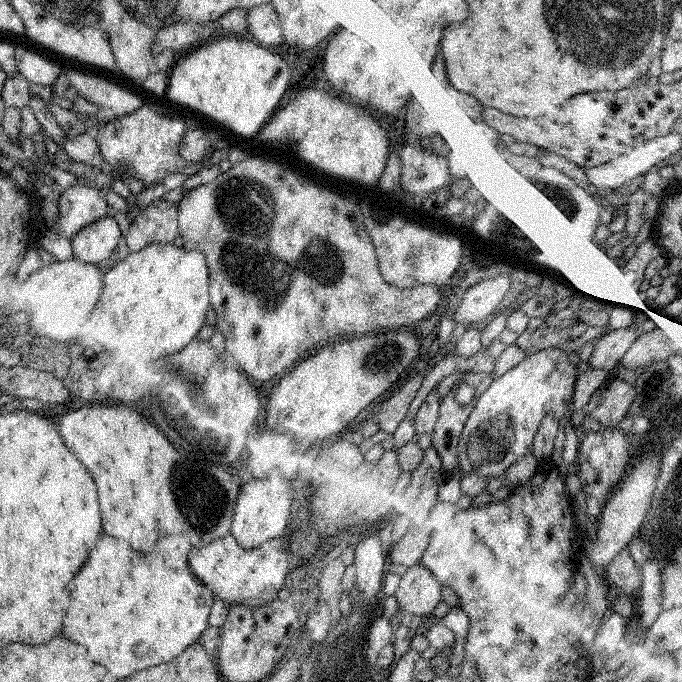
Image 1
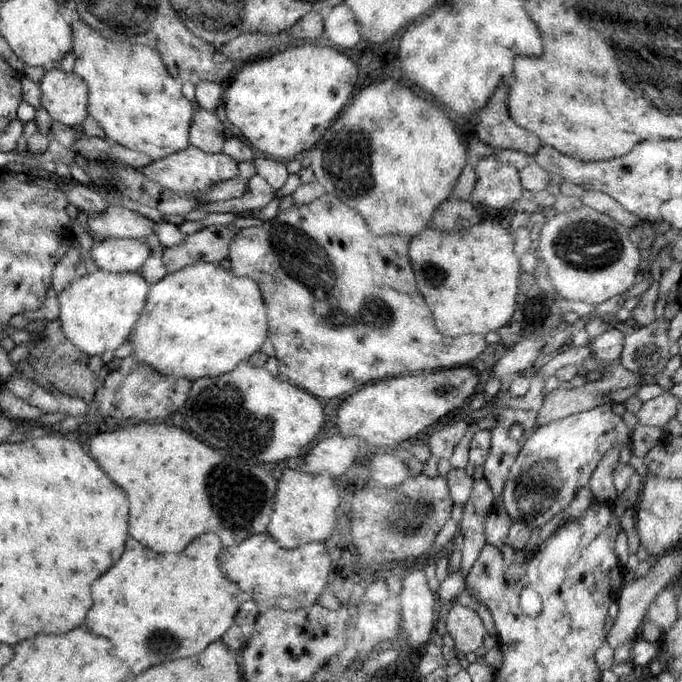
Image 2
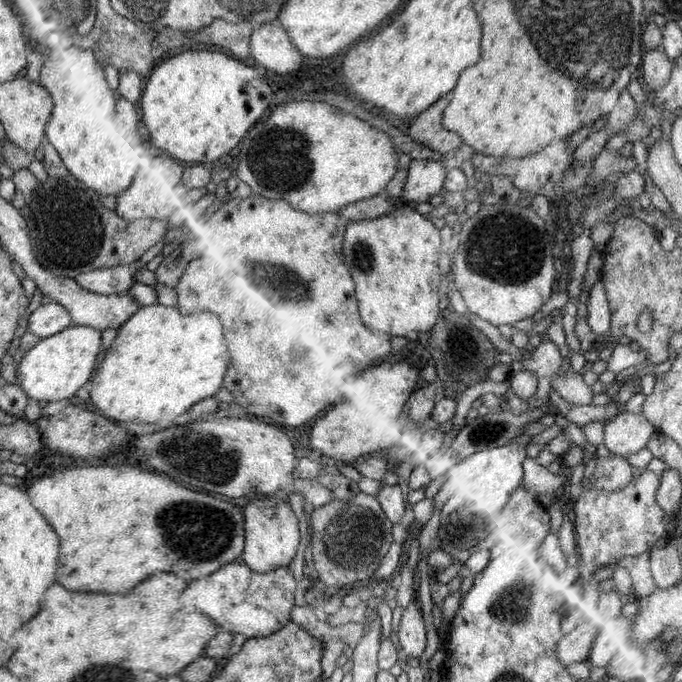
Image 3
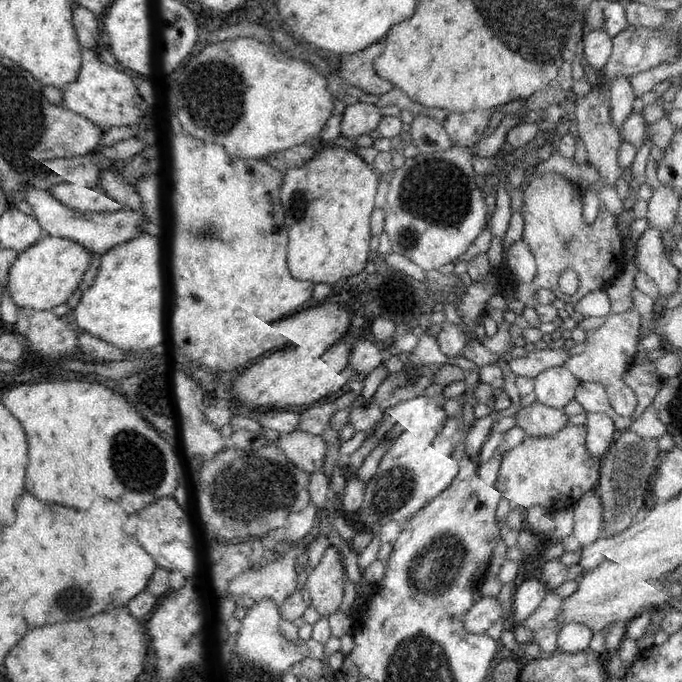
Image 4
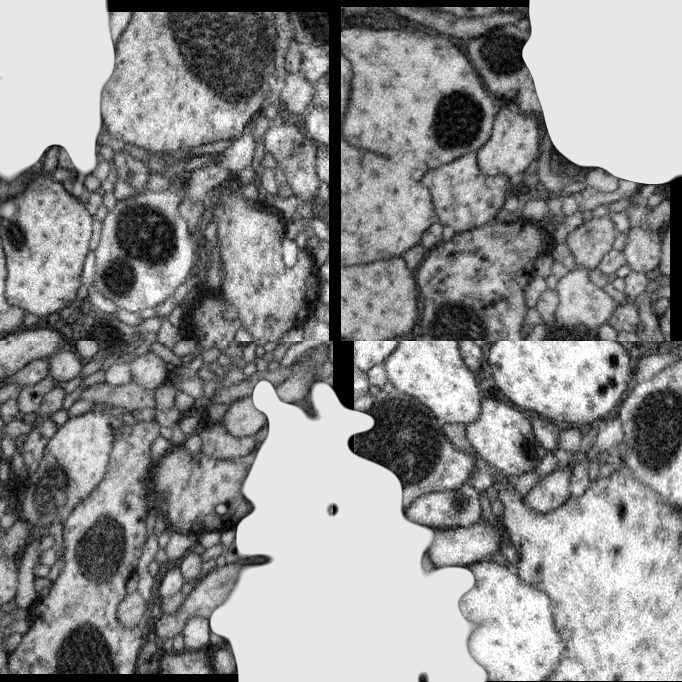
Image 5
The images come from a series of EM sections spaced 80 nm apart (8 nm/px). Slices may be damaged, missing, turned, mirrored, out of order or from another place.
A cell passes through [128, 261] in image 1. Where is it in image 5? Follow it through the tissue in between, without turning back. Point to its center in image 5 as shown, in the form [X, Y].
[493, 628]

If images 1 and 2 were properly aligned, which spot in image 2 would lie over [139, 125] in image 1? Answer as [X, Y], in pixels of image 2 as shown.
[180, 164]

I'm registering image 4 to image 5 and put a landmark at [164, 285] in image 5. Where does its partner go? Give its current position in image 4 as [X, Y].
[452, 240]

